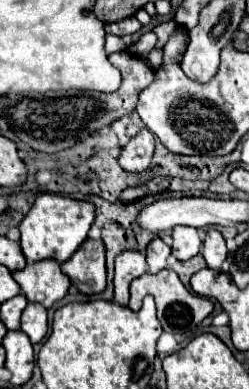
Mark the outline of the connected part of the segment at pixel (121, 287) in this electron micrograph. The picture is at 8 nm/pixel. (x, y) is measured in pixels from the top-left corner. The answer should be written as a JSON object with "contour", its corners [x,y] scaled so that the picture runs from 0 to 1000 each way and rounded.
{"contour":[[[490,645],[466,661],[466,707],[458,707],[458,774],[474,784],[514,784],[514,738],[530,717],[586,702],[586,661],[562,645]]]}

